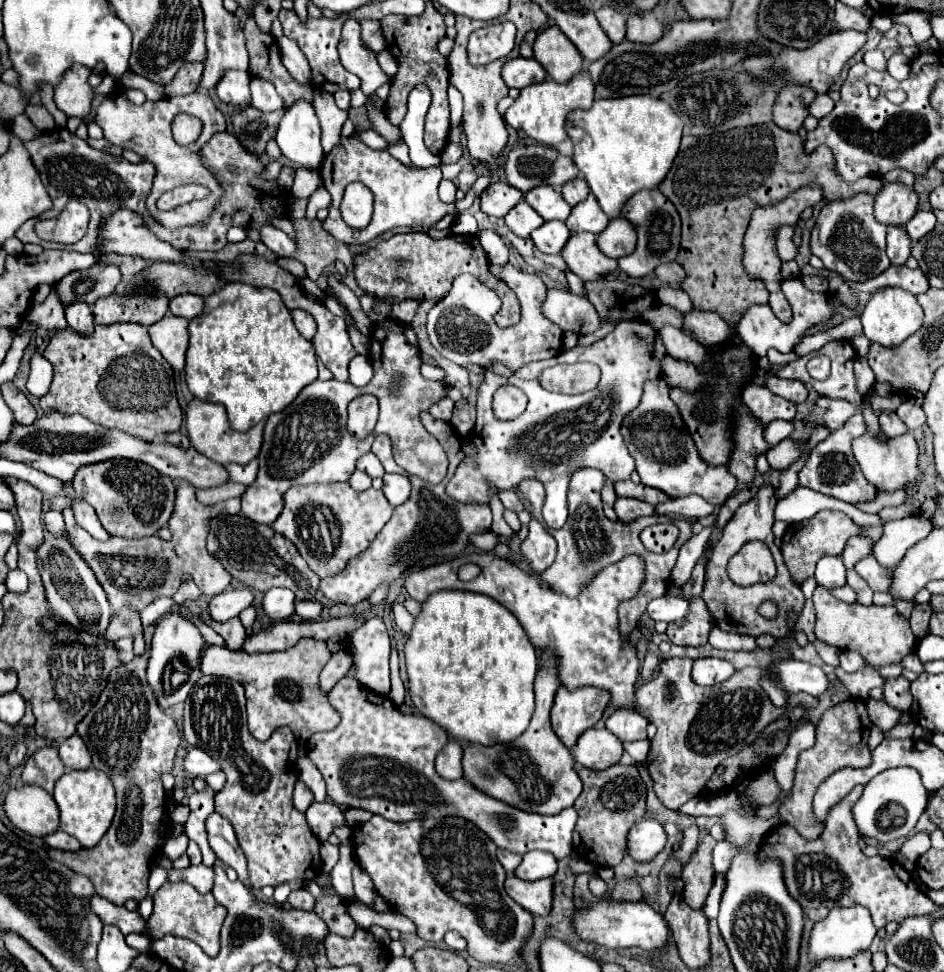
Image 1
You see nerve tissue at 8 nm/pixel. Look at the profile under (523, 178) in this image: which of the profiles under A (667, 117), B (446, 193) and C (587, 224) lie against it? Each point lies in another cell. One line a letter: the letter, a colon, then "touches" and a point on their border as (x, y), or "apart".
A: touches (576, 166)
B: apart
C: apart

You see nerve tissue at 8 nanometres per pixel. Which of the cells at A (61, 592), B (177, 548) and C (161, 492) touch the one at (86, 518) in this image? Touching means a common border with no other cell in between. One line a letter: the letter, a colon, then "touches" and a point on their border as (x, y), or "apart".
A: apart
B: touches (85, 529)
C: touches (96, 515)

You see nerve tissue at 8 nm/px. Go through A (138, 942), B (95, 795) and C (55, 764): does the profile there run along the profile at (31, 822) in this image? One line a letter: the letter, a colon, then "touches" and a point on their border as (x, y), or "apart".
A: apart
B: touches (58, 809)
C: touches (39, 786)

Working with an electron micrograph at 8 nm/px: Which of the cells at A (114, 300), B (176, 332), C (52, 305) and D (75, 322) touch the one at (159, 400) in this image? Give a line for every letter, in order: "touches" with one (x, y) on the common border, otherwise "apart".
A: touches (122, 321)
B: touches (158, 350)
C: touches (59, 330)
D: touches (82, 334)

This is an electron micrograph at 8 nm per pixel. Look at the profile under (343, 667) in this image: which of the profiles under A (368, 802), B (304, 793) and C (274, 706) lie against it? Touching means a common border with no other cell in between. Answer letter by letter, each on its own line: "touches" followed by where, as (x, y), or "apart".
A: touches (337, 681)
B: apart
C: touches (319, 676)

